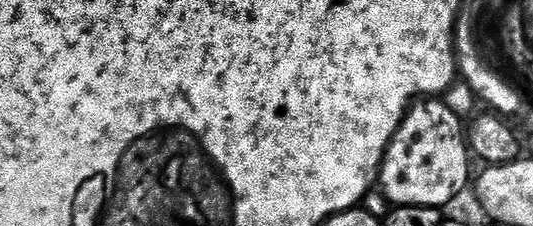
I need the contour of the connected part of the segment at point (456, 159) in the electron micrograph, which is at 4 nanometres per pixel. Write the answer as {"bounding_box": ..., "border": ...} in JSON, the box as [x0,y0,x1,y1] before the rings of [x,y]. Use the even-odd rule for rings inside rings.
{"bounding_box":[377,100,473,208],"border":[[[419,100],[408,109],[406,116],[403,117],[403,123],[397,128],[397,132],[393,136],[391,143],[387,145],[387,151],[383,157],[383,166],[379,170],[377,182],[383,191],[383,195],[395,206],[437,206],[440,208],[447,208],[447,205],[449,205],[466,186],[468,189],[469,183],[473,178],[473,170],[471,174],[471,162],[473,163],[473,158],[469,153],[469,147],[465,137],[464,119],[457,117],[453,112],[449,112],[449,108],[442,100]]]}

